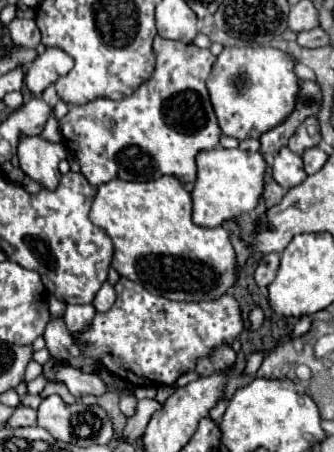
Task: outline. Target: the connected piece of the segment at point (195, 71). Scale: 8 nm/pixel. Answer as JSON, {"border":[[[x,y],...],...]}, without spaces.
{"border":[[[161,36],[153,40],[153,50],[157,58],[155,72],[147,82],[143,82],[143,86],[139,86],[139,90],[135,90],[135,94],[117,102],[109,98],[95,98],[87,104],[71,106],[69,114],[59,120],[59,132],[65,148],[79,160],[81,174],[93,186],[101,186],[113,178],[127,182],[149,182],[165,174],[175,176],[183,184],[195,182],[195,156],[201,150],[213,150],[219,146],[221,128],[205,88],[205,80],[211,72],[215,56],[209,50],[197,48],[195,44],[183,44]]]}

